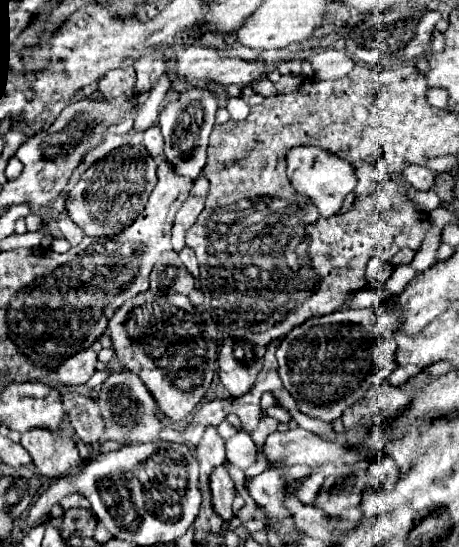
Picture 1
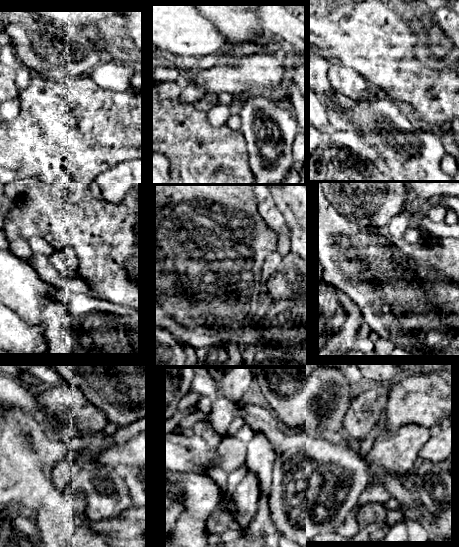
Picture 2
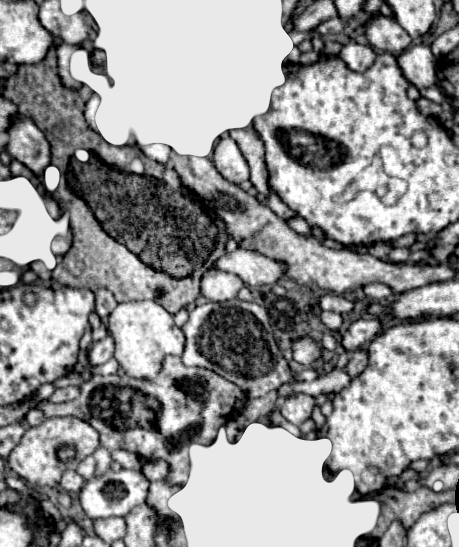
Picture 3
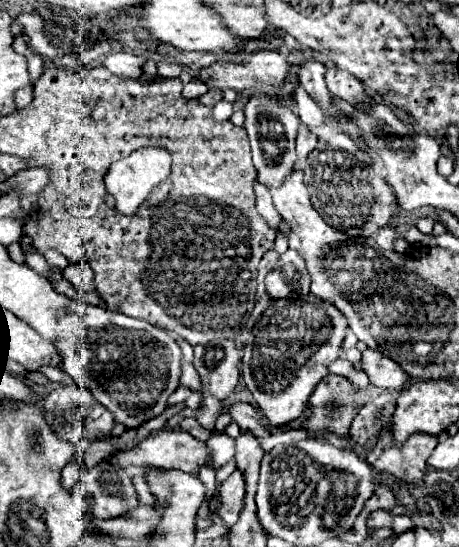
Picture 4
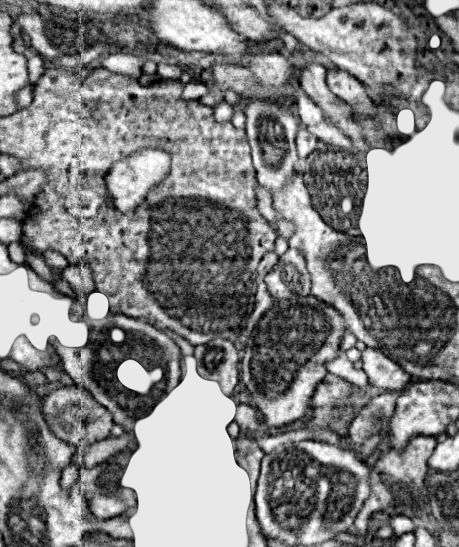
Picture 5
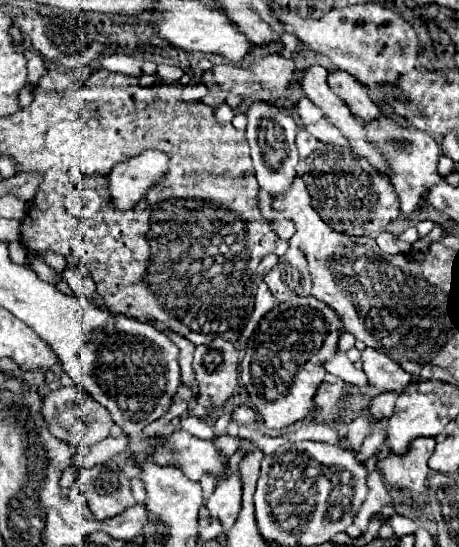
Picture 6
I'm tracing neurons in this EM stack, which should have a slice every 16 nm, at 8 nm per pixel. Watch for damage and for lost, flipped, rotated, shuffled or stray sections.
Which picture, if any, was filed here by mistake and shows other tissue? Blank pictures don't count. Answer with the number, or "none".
3

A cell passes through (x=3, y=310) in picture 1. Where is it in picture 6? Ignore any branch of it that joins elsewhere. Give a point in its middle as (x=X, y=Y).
(x=430, y=311)

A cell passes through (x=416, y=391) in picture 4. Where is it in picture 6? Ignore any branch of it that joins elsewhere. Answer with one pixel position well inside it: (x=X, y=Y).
(x=423, y=410)

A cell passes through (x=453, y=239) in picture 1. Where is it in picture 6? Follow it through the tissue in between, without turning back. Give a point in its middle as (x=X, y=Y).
(x=9, y=229)

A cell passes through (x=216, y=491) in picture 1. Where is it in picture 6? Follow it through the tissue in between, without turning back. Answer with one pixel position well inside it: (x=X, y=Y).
(x=224, y=505)

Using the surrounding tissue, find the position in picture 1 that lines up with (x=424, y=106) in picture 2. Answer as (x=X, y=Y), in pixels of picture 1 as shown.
(x=38, y=108)

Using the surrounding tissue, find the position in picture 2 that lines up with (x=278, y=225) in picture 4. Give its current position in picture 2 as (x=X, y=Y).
(x=281, y=228)

